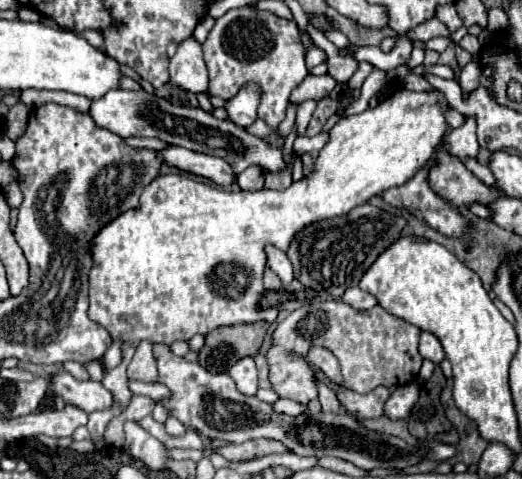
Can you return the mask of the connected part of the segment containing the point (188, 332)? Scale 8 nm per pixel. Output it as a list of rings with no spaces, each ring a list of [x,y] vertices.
[[[401,90],[389,98],[385,98],[383,102],[379,102],[375,108],[369,108],[361,114],[355,114],[355,116],[347,116],[347,118],[341,118],[331,130],[329,130],[329,140],[327,144],[319,150],[317,158],[313,160],[313,170],[309,176],[303,176],[299,182],[291,182],[289,188],[285,190],[257,190],[257,192],[245,192],[245,190],[239,190],[239,192],[225,192],[225,190],[217,190],[209,184],[203,184],[203,182],[195,182],[183,174],[165,174],[165,176],[157,176],[149,186],[145,186],[143,194],[141,194],[141,206],[137,210],[127,210],[125,214],[121,214],[119,218],[115,218],[109,226],[105,226],[95,238],[93,238],[93,268],[91,268],[91,274],[89,274],[89,300],[91,300],[91,306],[89,306],[89,318],[101,326],[107,328],[107,332],[117,340],[125,340],[123,344],[123,362],[109,370],[103,378],[103,386],[113,394],[113,400],[115,404],[109,408],[109,410],[101,410],[101,412],[93,412],[89,414],[89,424],[87,424],[87,430],[91,432],[91,440],[93,444],[97,444],[101,438],[103,438],[103,432],[109,424],[109,420],[117,414],[121,414],[129,402],[131,402],[132,394],[128,387],[128,378],[126,375],[127,364],[132,359],[135,353],[135,346],[141,342],[141,340],[149,340],[149,342],[161,342],[161,344],[173,344],[177,340],[191,340],[191,336],[195,334],[209,334],[211,330],[219,328],[219,326],[231,326],[231,324],[247,324],[247,322],[257,322],[257,320],[267,320],[267,322],[275,322],[279,310],[276,307],[268,309],[257,308],[257,302],[259,298],[263,296],[265,288],[263,288],[263,272],[267,268],[267,258],[265,258],[265,246],[271,244],[271,246],[277,246],[279,250],[287,252],[289,248],[289,242],[293,242],[295,234],[301,232],[305,226],[309,226],[309,222],[319,222],[319,220],[325,220],[325,218],[335,218],[335,216],[341,216],[341,214],[347,214],[349,210],[353,210],[355,206],[361,206],[365,202],[369,202],[369,198],[373,196],[379,196],[383,194],[385,190],[389,188],[395,188],[395,186],[401,186],[405,184],[417,170],[421,170],[421,166],[425,166],[429,162],[429,158],[435,154],[435,148],[441,144],[445,132],[449,130],[447,128],[447,122],[443,120],[443,114],[445,110],[449,108],[445,96],[437,90],[437,92],[411,92],[411,90]]]

